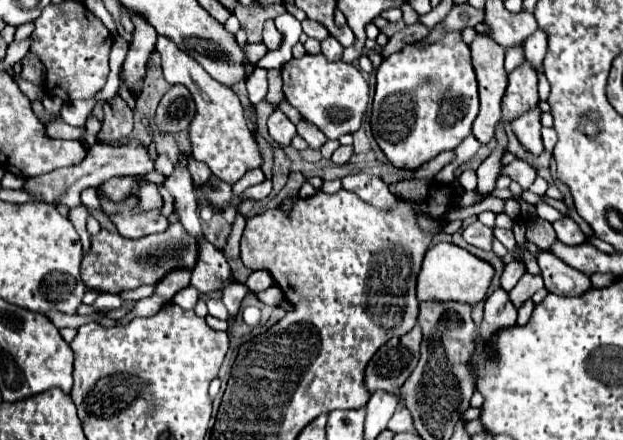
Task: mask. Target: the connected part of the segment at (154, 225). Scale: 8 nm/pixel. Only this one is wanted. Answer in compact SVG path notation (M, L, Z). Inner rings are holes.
M139 180L135 186L135 194L131 194L131 198L127 198L127 202L107 202L107 198L103 198L103 194L99 194L97 188L97 196L101 202L103 212L109 216L109 220L115 224L115 228L119 230L121 236L125 238L143 238L155 232L161 232L169 226L169 218L161 214L161 210L149 210L149 212L133 212L137 206L137 194L139 188L147 184L145 180Z

